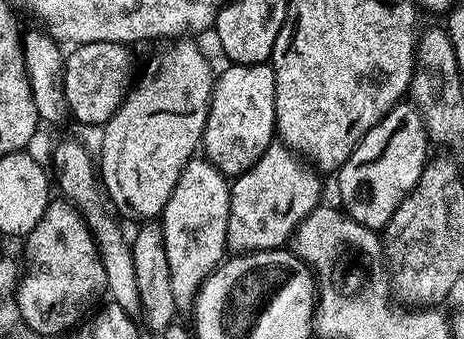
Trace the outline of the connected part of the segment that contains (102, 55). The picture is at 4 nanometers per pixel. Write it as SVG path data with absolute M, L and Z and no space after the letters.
M89 42L88 44L80 44L78 46L72 47L70 49L72 52L68 51L66 53L64 62L63 62L63 97L65 98L65 102L67 103L68 113L73 117L76 116L77 119L80 120L83 124L96 124L96 126L102 126L106 124L109 118L113 118L113 114L116 110L121 106L121 102L123 101L125 93L129 88L129 80L127 84L127 75L131 72L131 56L126 47L121 44L114 44L113 42Z

